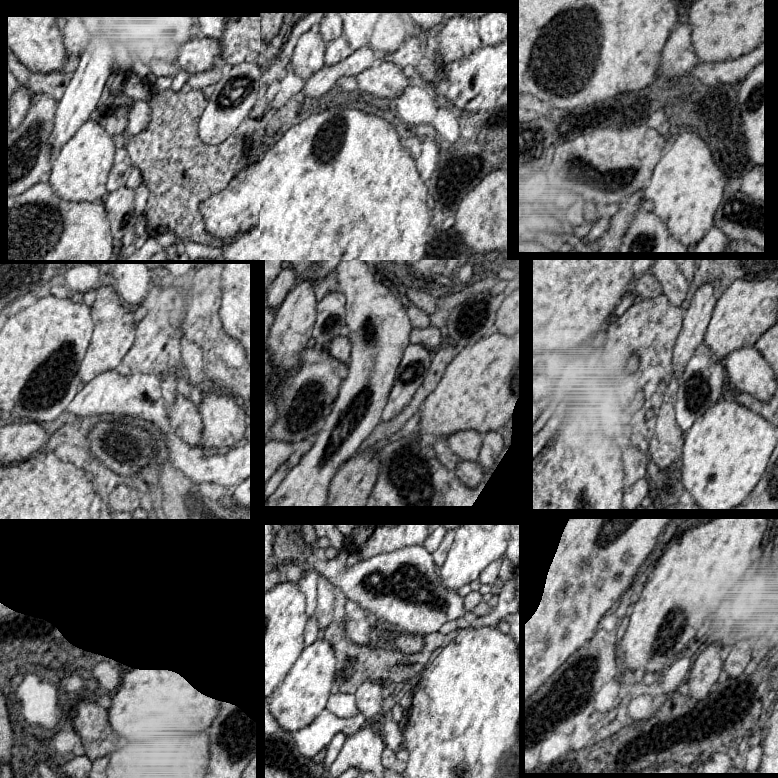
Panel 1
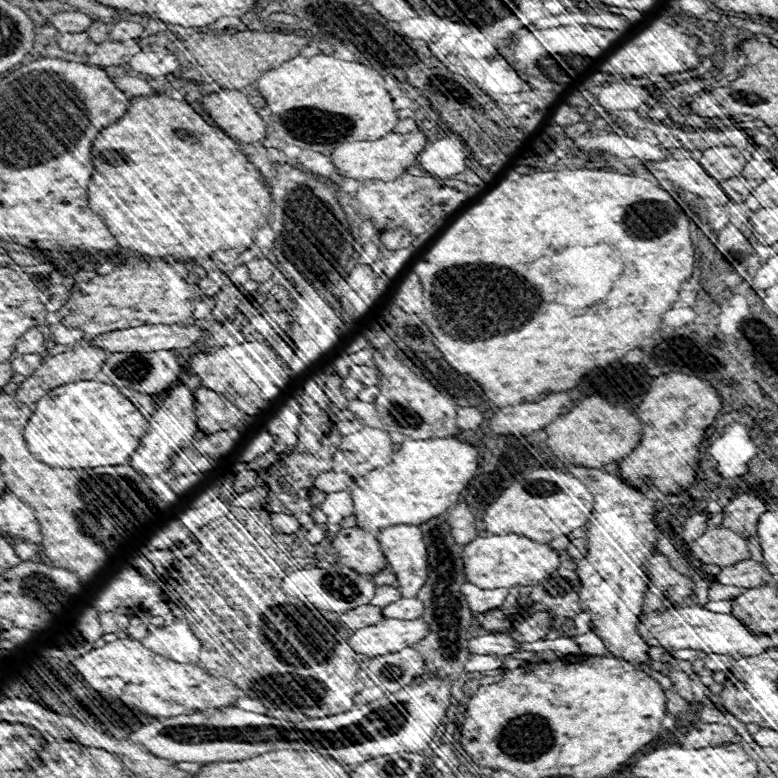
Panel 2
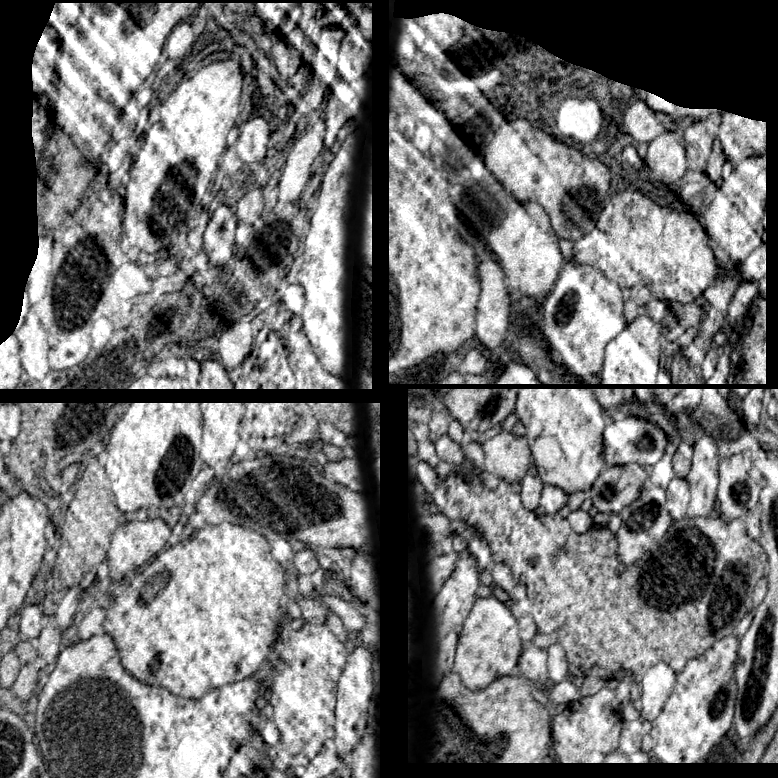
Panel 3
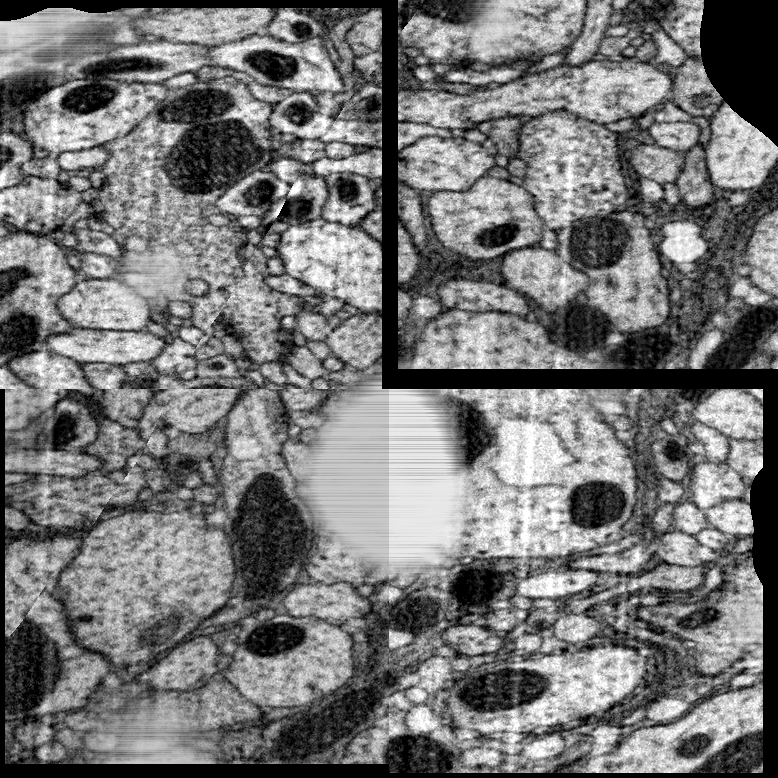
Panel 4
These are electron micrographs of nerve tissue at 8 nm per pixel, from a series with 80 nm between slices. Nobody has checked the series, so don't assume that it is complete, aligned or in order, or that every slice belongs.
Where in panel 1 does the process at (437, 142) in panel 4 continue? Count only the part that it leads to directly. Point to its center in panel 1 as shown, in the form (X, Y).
(303, 693)

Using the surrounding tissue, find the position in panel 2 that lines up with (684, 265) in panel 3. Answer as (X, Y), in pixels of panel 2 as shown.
(615, 588)

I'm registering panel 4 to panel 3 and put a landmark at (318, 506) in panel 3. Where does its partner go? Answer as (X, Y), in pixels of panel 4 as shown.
(262, 498)

